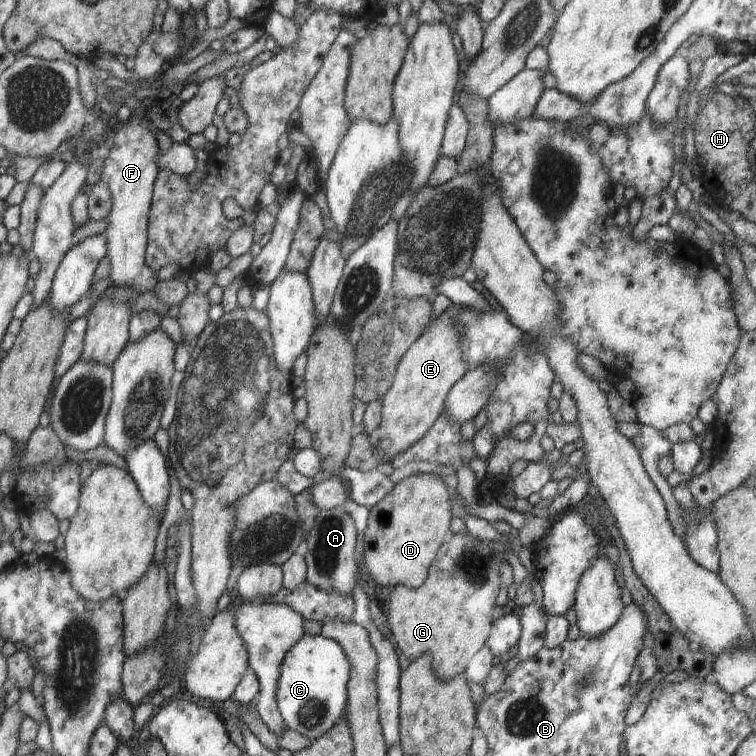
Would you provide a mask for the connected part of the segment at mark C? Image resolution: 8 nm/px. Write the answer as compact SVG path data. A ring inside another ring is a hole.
M304 633L280 666L276 702L285 726L311 741L324 736L345 714L349 678L350 662L342 646L325 636Z

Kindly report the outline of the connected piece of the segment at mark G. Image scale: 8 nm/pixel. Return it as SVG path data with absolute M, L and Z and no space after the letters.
M467 532L453 534L438 549L422 586L417 589L404 585L394 587L388 608L388 622L394 640L410 662L414 662L421 654L430 654L433 658L434 676L444 682L465 672L472 657L486 644L492 628L491 612L495 608L496 596L501 588L500 564L500 558L496 557L493 548L488 547L486 540L481 541Z

